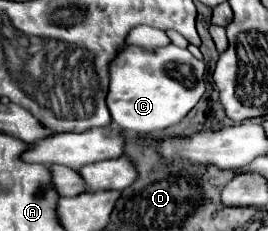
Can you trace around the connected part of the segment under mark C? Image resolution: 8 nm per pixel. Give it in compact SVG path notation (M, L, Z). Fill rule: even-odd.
M125 43L111 61L109 75L107 107L113 123L135 133L153 133L177 125L205 93L205 63L195 59L187 49L175 45L149 51Z

